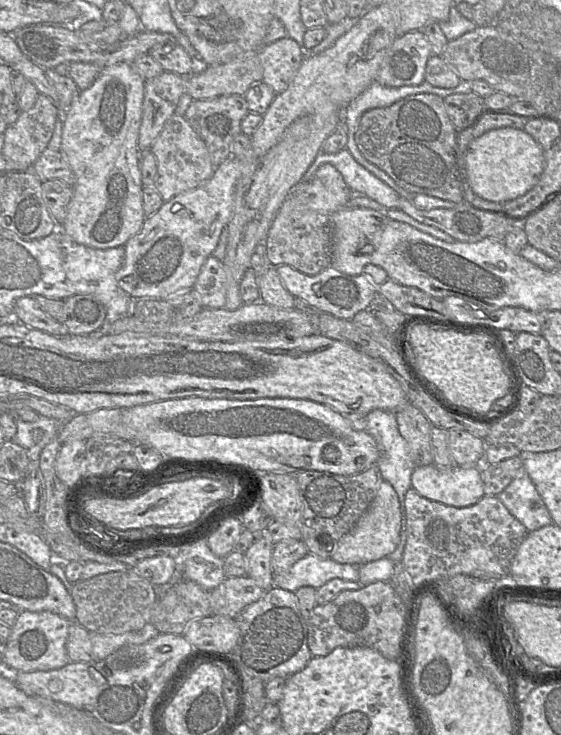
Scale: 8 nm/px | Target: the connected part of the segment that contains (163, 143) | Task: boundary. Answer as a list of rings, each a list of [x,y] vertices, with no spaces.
[[[174,114],[164,125],[150,148],[157,160],[155,188],[164,202],[204,184],[215,170],[204,141],[184,116]]]

